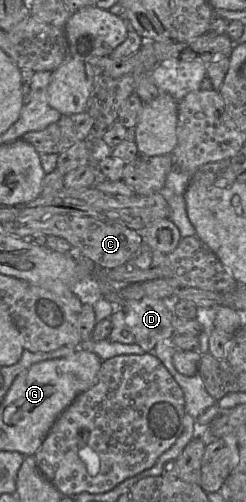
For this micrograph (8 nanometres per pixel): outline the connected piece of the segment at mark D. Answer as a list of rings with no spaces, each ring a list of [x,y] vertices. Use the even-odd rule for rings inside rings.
[[[144,297],[126,302],[124,308],[117,308],[124,309],[126,324],[146,353],[151,353],[159,341],[171,340],[175,335],[172,325],[174,300]]]

